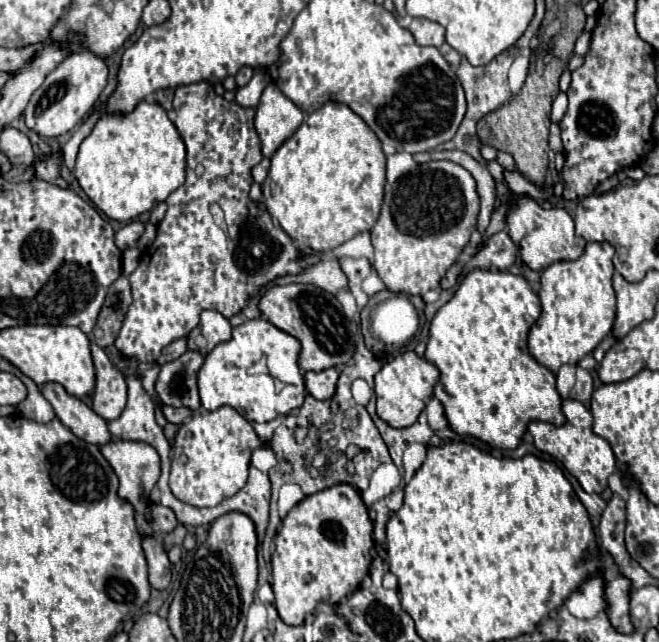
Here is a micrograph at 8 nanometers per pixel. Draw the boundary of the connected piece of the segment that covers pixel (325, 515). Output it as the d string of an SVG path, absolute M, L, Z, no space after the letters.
M338 483L330 489L308 495L288 513L288 517L282 521L282 531L276 537L276 549L272 553L272 591L276 595L274 605L286 625L302 625L304 617L314 613L320 603L334 605L360 587L372 561L372 529L372 519L360 499L360 491L348 483Z

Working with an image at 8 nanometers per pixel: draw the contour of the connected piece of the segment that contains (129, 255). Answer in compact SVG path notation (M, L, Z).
M126 249L122 255L122 275L130 275L138 267L140 251L138 249Z

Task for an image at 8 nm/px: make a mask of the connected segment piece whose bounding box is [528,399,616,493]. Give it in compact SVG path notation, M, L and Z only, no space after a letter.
M566 399L562 411L566 415L566 423L560 427L542 421L534 421L528 425L528 431L534 437L534 445L542 453L548 453L556 461L560 461L578 479L586 493L602 493L608 487L608 477L616 473L616 457L608 441L592 431L592 413L580 401Z

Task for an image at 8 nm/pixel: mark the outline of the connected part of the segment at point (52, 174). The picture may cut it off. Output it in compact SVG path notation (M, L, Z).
M54 153L50 157L46 157L42 163L36 163L36 177L44 179L48 183L56 183L62 188L69 188L68 183L60 177L60 155Z

